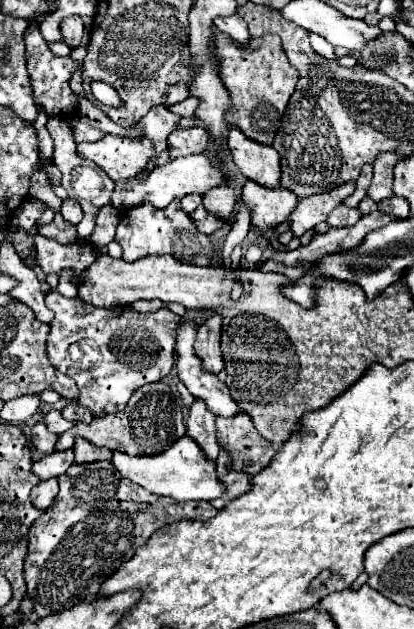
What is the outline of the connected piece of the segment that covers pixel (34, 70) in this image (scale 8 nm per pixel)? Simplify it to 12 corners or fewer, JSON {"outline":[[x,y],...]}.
{"outline":[[38,24],[24,32],[36,102],[66,118],[78,108],[72,58],[50,52]]}

